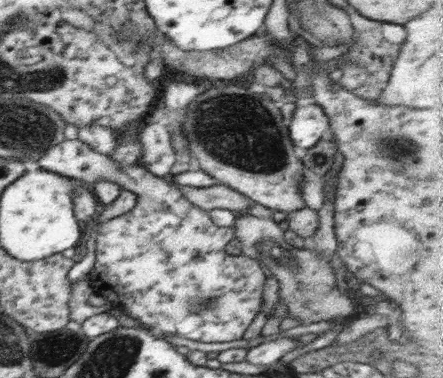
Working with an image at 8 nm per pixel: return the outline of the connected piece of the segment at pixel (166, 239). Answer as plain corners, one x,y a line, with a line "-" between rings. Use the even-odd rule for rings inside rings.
67,140
50,145
36,160
40,169
62,174
66,178
90,181
114,181
133,191
138,203
128,212
105,221
96,236
96,262
88,281
94,291
112,305
112,309
126,311
150,331
178,335
202,343
236,341
262,308
262,289
267,270
248,256
226,254
226,245
235,238
233,226
214,225
209,212
192,205
173,184
148,172
143,166
121,166
108,156
97,153
82,140

